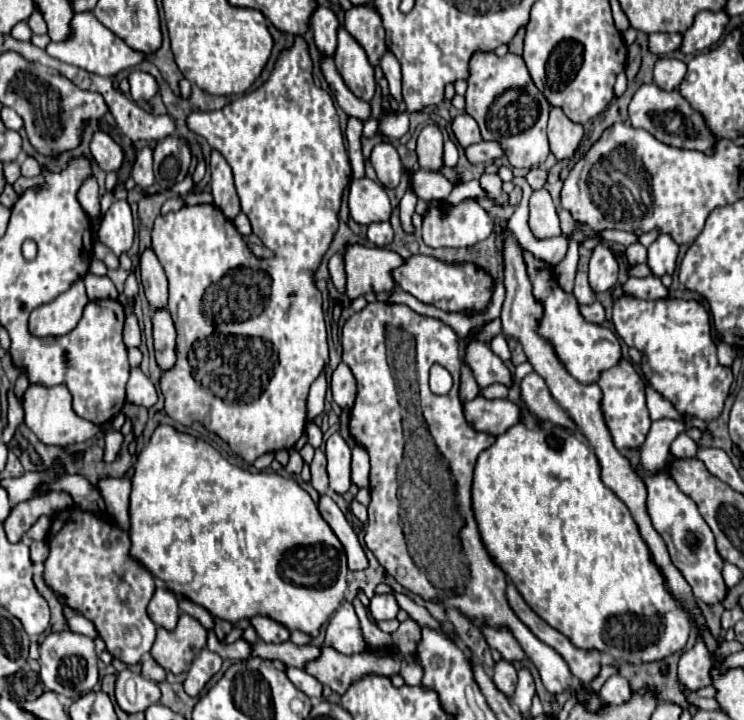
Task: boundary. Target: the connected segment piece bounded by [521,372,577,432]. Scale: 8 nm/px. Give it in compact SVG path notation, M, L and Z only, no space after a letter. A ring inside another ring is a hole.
M531 372L521 380L521 398L523 398L525 406L531 410L533 416L537 416L541 420L549 420L549 422L553 422L557 426L563 426L563 428L569 428L569 430L577 432L575 422L553 400L545 380L537 372Z

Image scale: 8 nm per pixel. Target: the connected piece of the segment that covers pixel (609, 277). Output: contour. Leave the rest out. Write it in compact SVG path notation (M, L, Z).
M597 244L589 260L589 284L593 292L607 292L615 286L619 274L619 262L611 248Z

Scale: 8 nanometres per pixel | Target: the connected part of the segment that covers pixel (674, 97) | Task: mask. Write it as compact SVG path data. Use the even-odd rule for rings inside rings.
M655 82L643 84L629 102L629 120L631 120L631 126L647 130L657 140L661 140L669 146L699 150L699 152L705 152L705 154L715 152L715 144L717 144L715 136L707 130L703 116L689 106L689 102L679 94L677 88L667 92L667 90L661 90Z

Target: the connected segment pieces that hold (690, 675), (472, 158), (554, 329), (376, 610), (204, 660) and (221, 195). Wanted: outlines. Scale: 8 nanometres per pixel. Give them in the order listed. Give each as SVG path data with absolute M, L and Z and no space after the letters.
M697 642L691 650L685 650L681 654L681 660L679 660L679 684L681 686L691 686L693 690L697 690L695 686L711 686L711 678L707 678L707 650L703 650L703 642Z
M481 142L477 146L467 146L465 156L467 156L467 160L471 164L483 164L483 162L501 158L505 154L503 154L503 150L501 150L501 146L497 142Z
M529 252L525 254L527 254L527 266L531 266L531 282L535 282L535 298L543 298L543 308L545 308L545 314L539 324L539 334L543 334L553 344L559 360L565 364L571 376L575 376L581 384L597 382L601 372L613 368L621 360L621 346L617 336L601 324L583 322L575 296L565 294L557 286L551 268L545 262L533 258L533 254Z
M375 594L371 598L369 612L375 620L393 620L399 612L399 604L393 594Z
M203 648L195 656L195 660L193 660L193 664L191 664L189 672L187 672L187 678L183 682L185 692L189 696L197 696L203 690L203 686L207 684L207 680L221 670L221 664L223 664L223 660L221 660L219 654L211 652L209 648Z
M213 150L209 158L209 170L211 170L211 194L213 194L213 204L221 208L221 212L233 220L241 210L239 210L239 198L233 186L233 174L231 168L227 166L225 158Z

